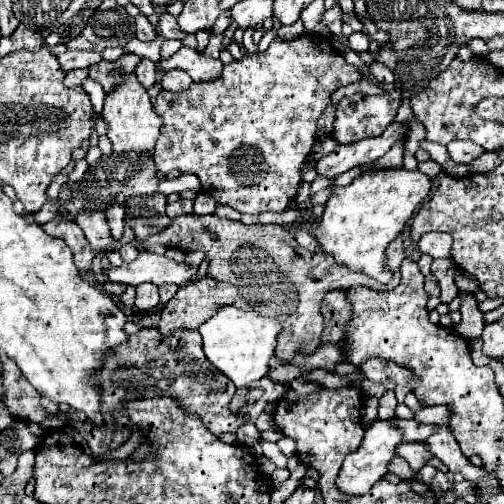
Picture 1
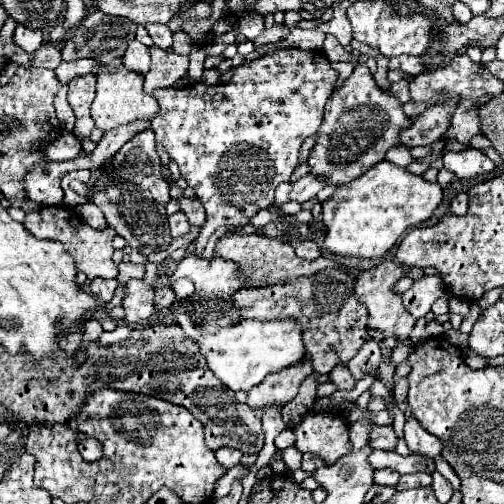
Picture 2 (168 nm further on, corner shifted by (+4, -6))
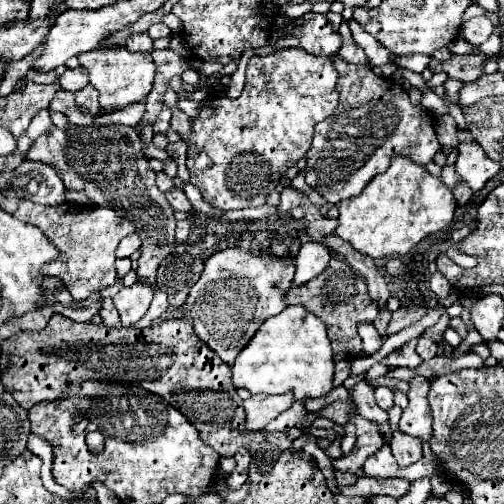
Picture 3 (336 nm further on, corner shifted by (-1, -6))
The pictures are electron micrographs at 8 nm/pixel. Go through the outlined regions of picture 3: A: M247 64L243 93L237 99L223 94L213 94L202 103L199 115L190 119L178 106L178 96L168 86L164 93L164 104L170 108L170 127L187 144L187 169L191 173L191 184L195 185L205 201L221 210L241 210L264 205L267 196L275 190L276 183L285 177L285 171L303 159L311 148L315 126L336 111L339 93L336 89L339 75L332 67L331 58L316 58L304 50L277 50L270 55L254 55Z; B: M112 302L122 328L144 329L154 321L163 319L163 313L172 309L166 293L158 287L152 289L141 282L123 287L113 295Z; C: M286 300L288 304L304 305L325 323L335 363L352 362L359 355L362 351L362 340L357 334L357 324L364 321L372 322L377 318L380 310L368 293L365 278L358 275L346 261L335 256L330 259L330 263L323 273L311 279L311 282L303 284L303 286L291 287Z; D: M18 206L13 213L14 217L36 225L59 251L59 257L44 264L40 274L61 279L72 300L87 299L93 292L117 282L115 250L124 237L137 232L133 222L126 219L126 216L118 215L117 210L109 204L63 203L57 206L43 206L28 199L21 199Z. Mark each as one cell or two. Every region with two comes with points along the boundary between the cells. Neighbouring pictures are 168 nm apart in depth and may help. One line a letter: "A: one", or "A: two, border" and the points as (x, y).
A: one
B: two, border (152, 289), (153, 296), (148, 309), (131, 327)
C: one
D: one

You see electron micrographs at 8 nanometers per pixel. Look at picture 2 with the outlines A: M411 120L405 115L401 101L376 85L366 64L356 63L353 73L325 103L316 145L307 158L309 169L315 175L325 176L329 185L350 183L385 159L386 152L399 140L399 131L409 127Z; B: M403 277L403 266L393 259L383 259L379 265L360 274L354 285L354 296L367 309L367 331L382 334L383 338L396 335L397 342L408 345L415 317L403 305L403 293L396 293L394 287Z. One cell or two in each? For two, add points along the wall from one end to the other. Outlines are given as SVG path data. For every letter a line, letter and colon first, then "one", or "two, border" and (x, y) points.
A: one
B: one

